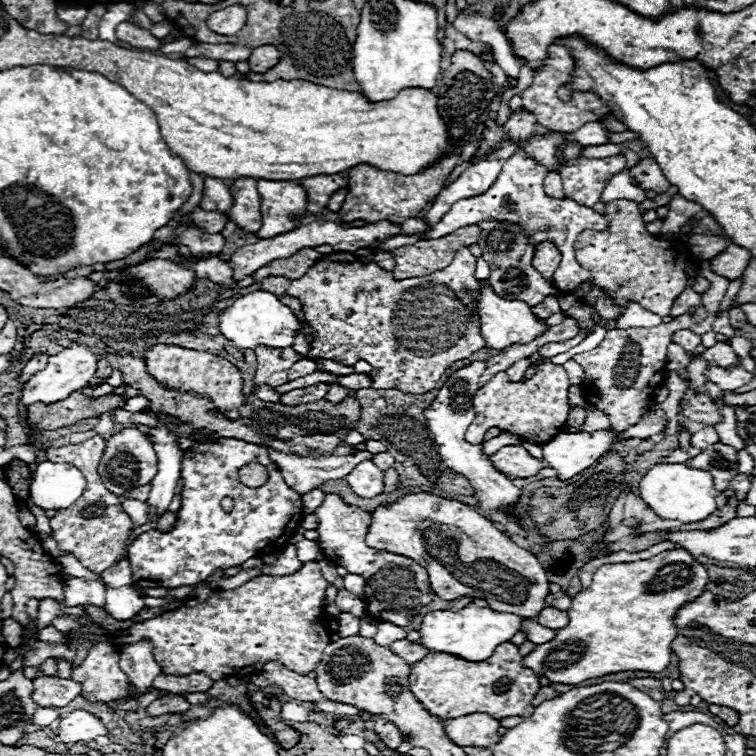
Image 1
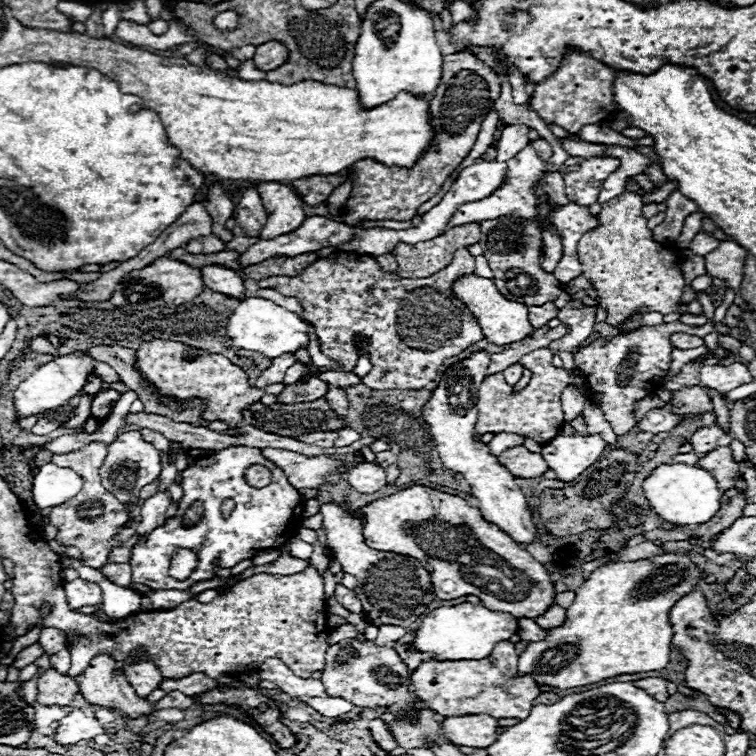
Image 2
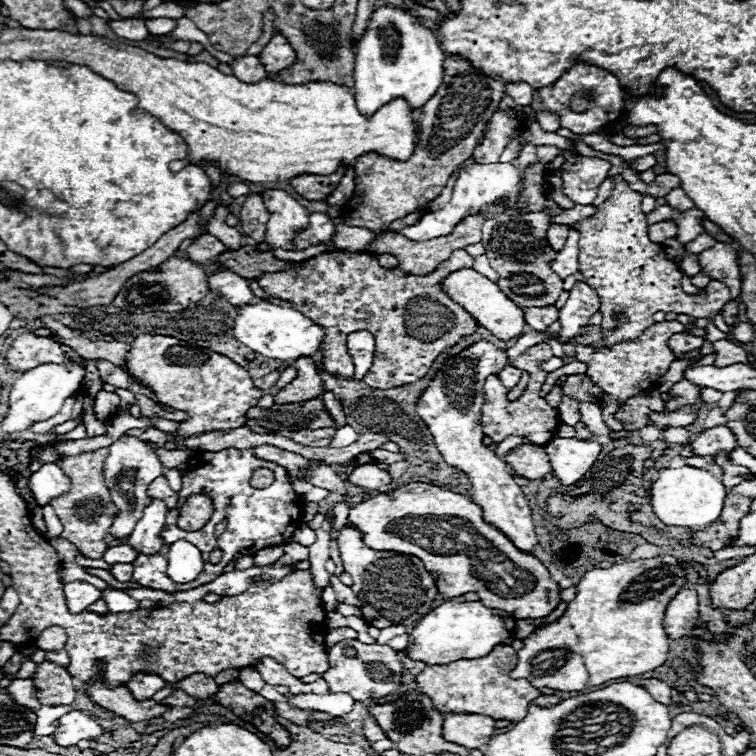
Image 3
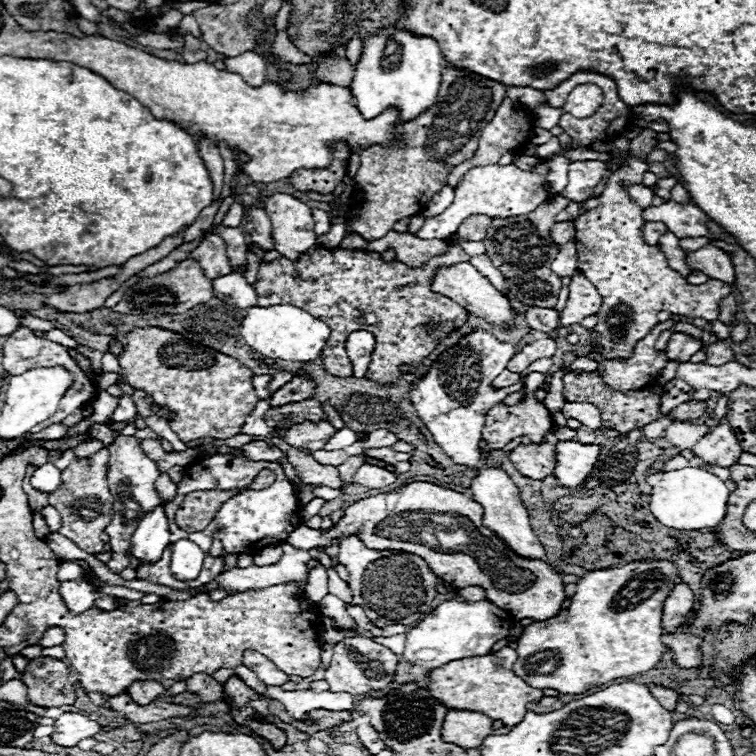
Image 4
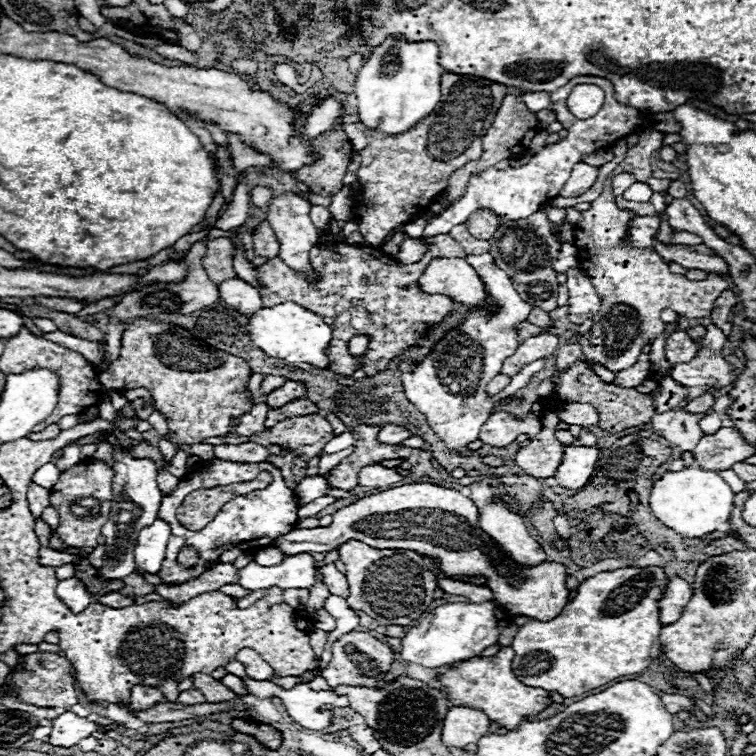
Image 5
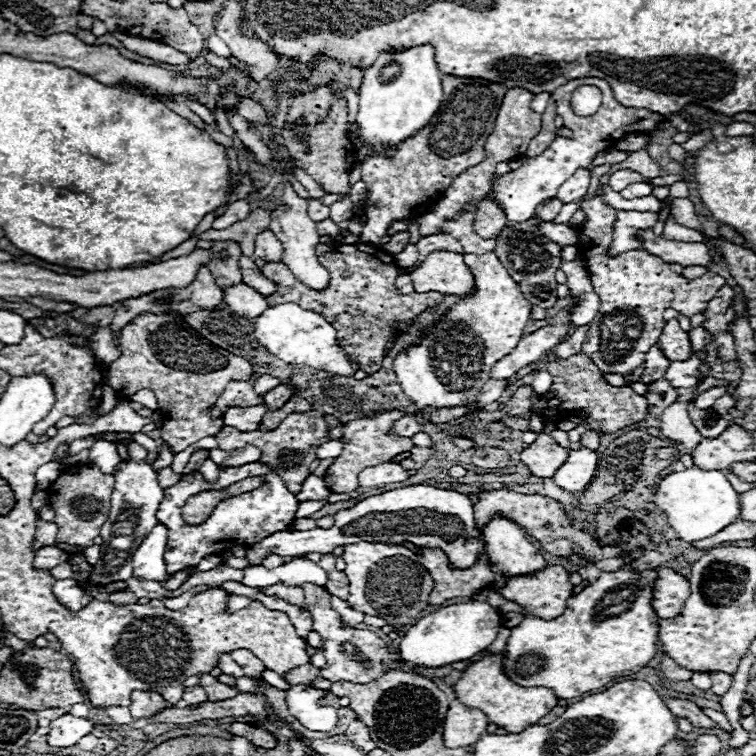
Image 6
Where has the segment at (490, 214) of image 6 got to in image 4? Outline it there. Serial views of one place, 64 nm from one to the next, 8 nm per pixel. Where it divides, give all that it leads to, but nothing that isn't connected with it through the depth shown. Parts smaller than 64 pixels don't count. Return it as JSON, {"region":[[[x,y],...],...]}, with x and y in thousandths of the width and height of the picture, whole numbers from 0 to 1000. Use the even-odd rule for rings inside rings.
{"region":[[[619,286],[619,291],[614,291],[614,296],[608,296],[606,307],[598,310],[595,320],[598,323],[608,323],[611,317],[640,317],[646,302],[648,302],[651,288],[643,286]]]}

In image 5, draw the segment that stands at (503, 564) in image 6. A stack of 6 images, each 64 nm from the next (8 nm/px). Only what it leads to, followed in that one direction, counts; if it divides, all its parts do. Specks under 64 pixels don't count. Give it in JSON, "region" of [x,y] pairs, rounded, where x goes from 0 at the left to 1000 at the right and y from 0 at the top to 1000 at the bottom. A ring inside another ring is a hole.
{"region":[[[643,632],[638,638],[627,638],[622,643],[624,653],[622,661],[635,672],[635,698],[640,698],[640,704],[646,704],[646,709],[651,709],[651,714],[656,714],[659,725],[667,730],[667,735],[672,735],[680,746],[685,749],[709,749],[722,743],[722,733],[714,725],[714,720],[698,706],[698,696],[693,690],[693,685],[683,677],[677,677],[669,667],[648,667],[648,656],[653,653],[651,643],[659,643],[656,632]]]}

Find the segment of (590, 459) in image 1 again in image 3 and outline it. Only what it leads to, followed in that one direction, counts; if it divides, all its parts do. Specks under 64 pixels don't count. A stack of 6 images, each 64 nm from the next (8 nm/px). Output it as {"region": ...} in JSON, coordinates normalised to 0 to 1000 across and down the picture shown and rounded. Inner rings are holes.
{"region":[[[733,579],[722,590],[730,624],[746,643],[762,640],[788,611],[796,590],[786,582]]]}

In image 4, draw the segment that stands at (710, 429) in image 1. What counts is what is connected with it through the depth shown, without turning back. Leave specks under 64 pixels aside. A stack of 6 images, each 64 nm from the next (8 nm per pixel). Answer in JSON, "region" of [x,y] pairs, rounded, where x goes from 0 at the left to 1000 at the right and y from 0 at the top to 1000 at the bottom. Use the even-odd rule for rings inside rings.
{"region":[[[952,561],[950,566],[944,566],[934,577],[929,577],[921,585],[921,590],[915,593],[915,598],[934,614],[966,619],[968,614],[976,611],[976,606],[984,595],[981,595],[971,569],[963,561]]]}

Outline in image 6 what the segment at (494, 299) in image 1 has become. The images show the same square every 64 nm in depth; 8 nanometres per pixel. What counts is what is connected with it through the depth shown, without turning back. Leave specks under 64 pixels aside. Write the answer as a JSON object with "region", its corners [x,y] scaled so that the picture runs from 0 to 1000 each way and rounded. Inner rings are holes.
{"region":[[[577,331],[548,354],[545,373],[550,386],[585,386],[601,392],[619,392],[627,381],[627,365],[611,344],[611,336]]]}

